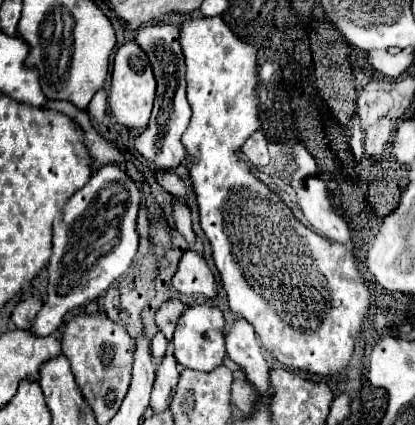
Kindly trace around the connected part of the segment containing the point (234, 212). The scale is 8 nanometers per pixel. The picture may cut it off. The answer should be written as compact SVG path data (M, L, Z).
M184 16L182 24L180 24L180 46L182 46L182 52L184 52L184 58L186 58L186 90L188 90L188 102L192 106L192 120L190 120L190 126L186 128L184 136L182 136L182 144L184 148L188 150L188 156L190 156L190 162L188 162L188 174L190 174L190 180L192 180L192 188L194 188L194 194L196 194L196 202L198 202L198 212L200 212L200 226L204 230L204 234L208 236L210 240L210 246L212 246L212 258L214 258L214 264L222 276L222 286L228 294L228 304L230 304L230 310L236 314L236 316L242 316L244 320L248 320L262 346L276 358L280 360L284 366L290 366L290 368L298 368L298 370L310 370L314 374L334 374L338 370L342 370L350 358L352 358L352 352L354 352L354 342L356 342L356 336L366 320L366 314L370 310L370 288L358 268L358 260L352 252L350 246L346 244L336 244L336 242L330 242L328 238L316 234L314 230L306 228L294 214L292 210L282 202L282 198L272 192L258 176L256 172L250 168L250 164L240 158L240 148L244 146L244 142L260 128L260 122L258 122L258 94L256 94L256 86L258 86L258 72L257 72L257 51L252 44L246 44L242 42L226 24L220 16L212 16L212 18L198 18L198 16Z

